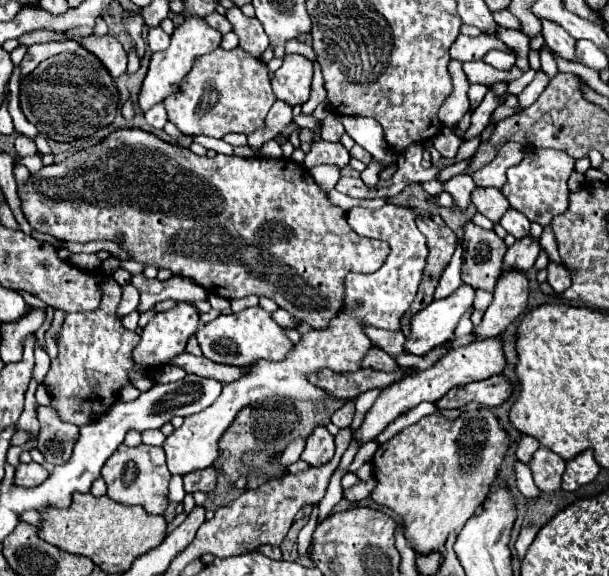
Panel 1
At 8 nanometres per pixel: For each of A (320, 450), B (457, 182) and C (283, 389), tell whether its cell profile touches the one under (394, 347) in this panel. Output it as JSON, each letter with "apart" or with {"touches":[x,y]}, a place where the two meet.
{"A":"apart","B":"apart","C":{"touches":[375,327]}}

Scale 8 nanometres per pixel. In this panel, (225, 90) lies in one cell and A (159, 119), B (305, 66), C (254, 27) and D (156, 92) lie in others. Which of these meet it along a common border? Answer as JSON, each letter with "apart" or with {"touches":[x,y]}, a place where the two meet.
{"A":{"touches":[165,111]},"B":{"touches":[272,89]},"C":{"touches":[249,53]},"D":{"touches":[189,72]}}

